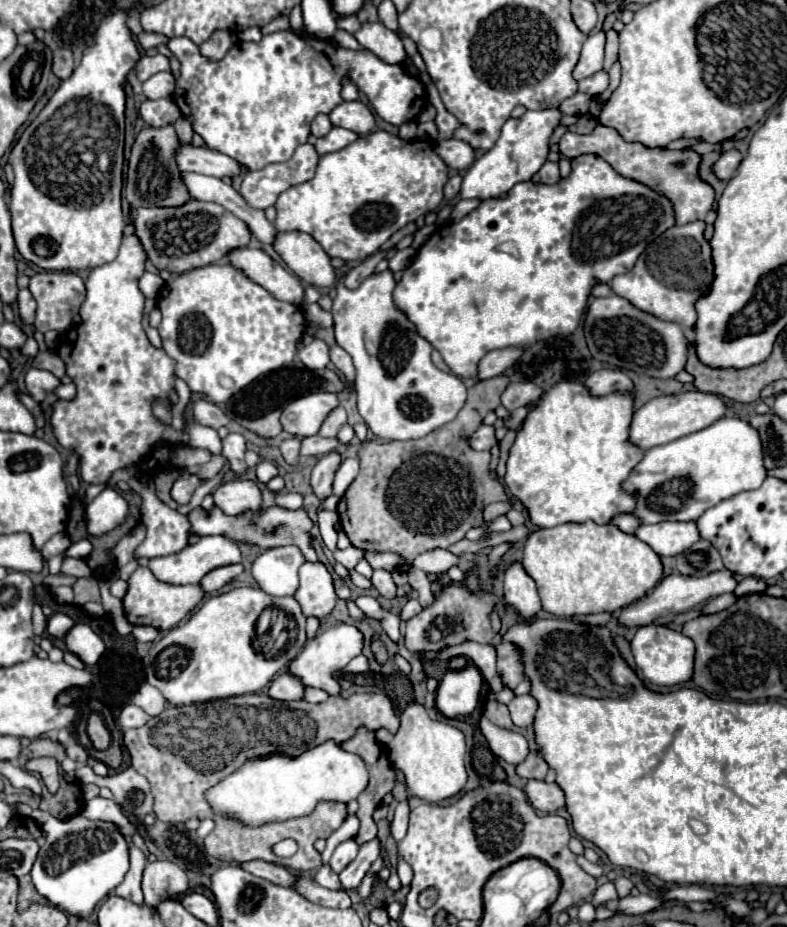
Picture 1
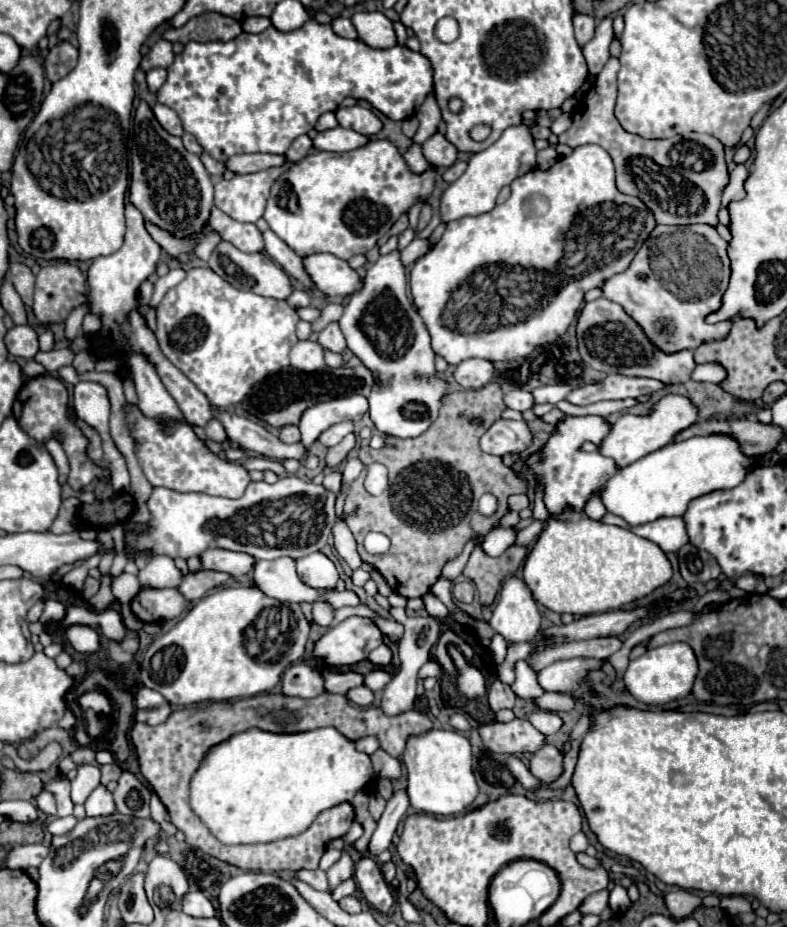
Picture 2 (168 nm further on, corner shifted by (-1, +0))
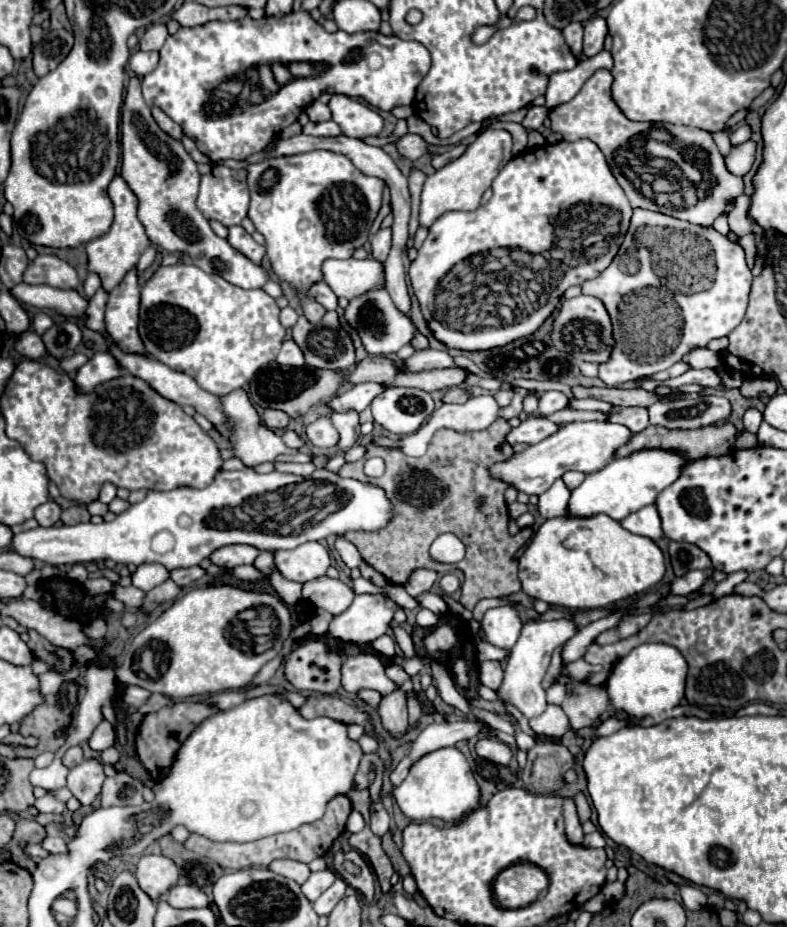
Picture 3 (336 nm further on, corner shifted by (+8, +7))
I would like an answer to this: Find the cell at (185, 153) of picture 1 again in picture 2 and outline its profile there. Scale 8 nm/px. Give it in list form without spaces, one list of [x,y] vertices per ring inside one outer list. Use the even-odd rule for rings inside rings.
[[[235,154],[227,158],[223,164],[229,172],[235,174],[251,174],[259,170],[267,170],[271,166],[283,164],[283,156],[273,156],[273,154]]]

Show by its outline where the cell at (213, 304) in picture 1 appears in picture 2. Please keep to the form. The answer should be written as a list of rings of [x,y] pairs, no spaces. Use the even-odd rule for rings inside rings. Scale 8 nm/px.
[[[191,268],[181,284],[169,290],[159,304],[159,348],[165,358],[177,366],[217,408],[239,404],[259,382],[273,376],[277,370],[290,368],[289,350],[293,348],[293,366],[297,370],[313,372],[325,366],[323,348],[319,342],[297,342],[295,326],[299,322],[297,310],[283,300],[263,298],[253,292],[233,288],[211,268]]]

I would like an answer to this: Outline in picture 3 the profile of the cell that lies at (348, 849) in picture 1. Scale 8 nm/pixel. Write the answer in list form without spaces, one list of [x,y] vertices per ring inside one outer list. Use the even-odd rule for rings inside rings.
[[[318,871],[318,873],[312,873],[308,877],[308,881],[302,885],[302,893],[308,901],[316,901],[332,883],[336,881],[336,873],[334,871]]]

